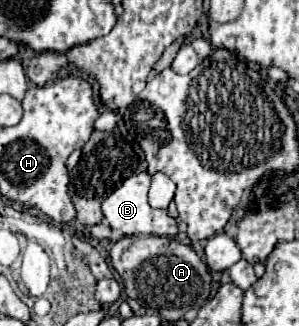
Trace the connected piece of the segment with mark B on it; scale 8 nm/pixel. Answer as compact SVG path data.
M148 173L134 175L130 179L126 179L102 203L102 213L104 213L112 231L118 231L120 235L164 235L164 237L174 237L178 233L176 219L172 219L164 209L154 211L148 205L148 185L150 185L150 175Z

